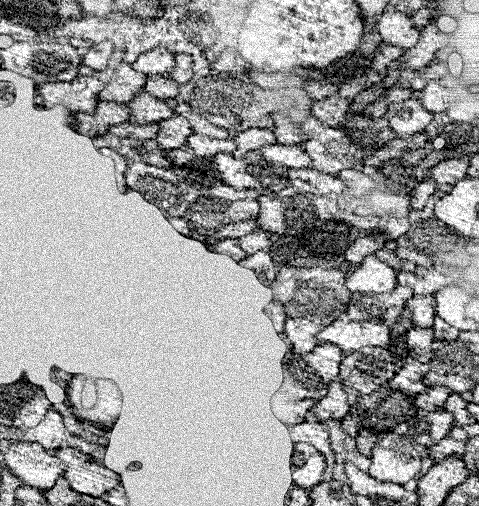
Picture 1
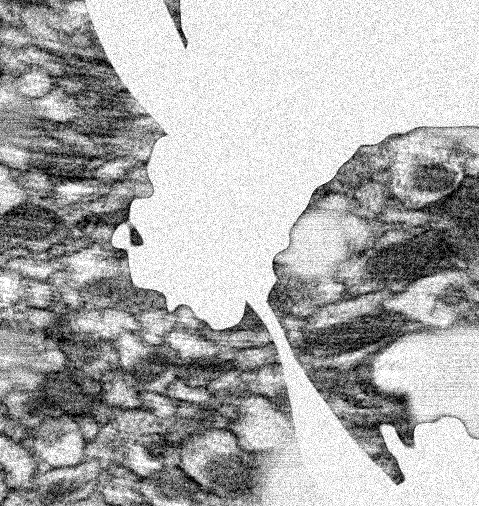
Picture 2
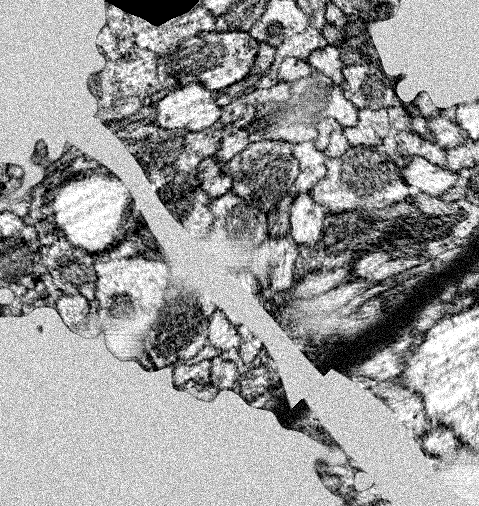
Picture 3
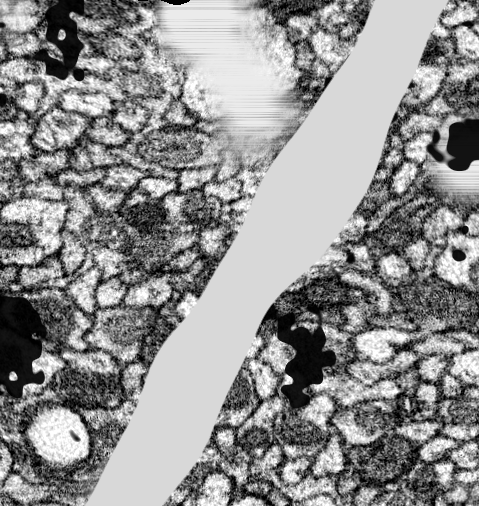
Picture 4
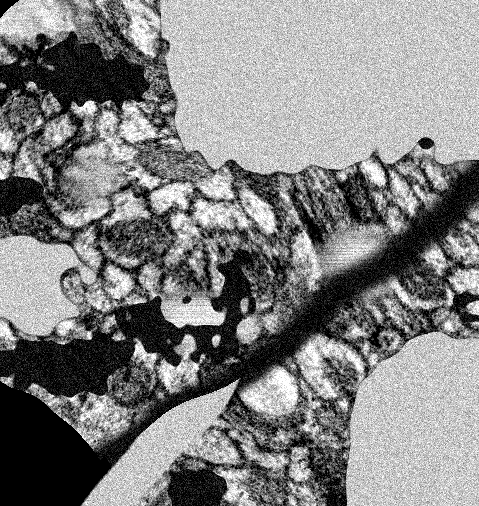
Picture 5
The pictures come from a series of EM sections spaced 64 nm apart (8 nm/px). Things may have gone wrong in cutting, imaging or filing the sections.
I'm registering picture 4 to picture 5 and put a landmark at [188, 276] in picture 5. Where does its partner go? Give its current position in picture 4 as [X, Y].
[257, 435]

